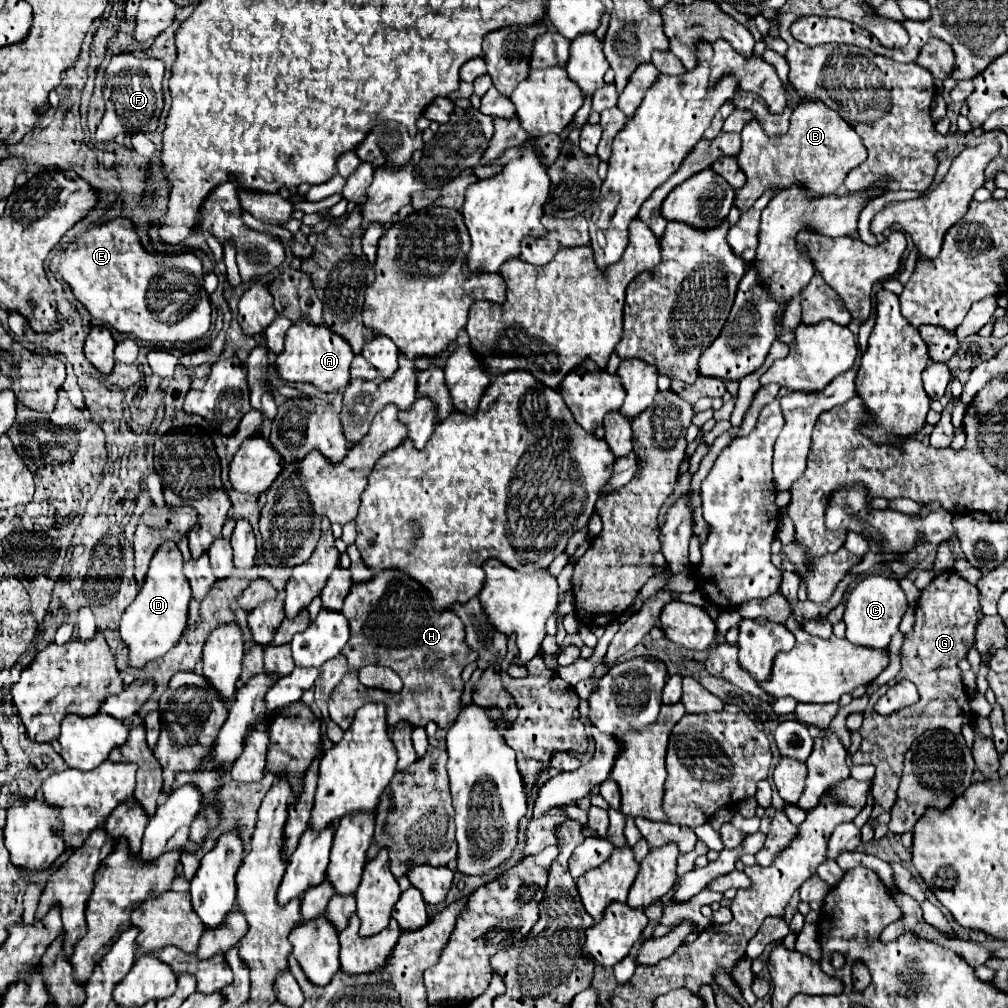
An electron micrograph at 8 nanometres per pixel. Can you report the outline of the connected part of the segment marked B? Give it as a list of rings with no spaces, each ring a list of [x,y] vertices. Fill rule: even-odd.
[[[802,100],[792,112],[786,134],[768,136],[758,120],[750,120],[744,126],[738,164],[746,174],[746,184],[736,190],[736,206],[746,212],[766,188],[774,186],[776,192],[780,192],[794,182],[800,182],[810,196],[838,192],[848,172],[860,166],[864,160],[866,146],[836,110],[830,110],[818,100]]]

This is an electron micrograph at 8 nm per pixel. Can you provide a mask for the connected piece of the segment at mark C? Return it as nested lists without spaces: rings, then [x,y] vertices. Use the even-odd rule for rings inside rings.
[[[870,574],[858,580],[850,592],[848,606],[844,612],[846,622],[846,640],[858,646],[868,648],[886,648],[890,644],[890,638],[898,632],[898,624],[908,610],[906,594],[900,588],[896,578],[888,578],[882,574]]]

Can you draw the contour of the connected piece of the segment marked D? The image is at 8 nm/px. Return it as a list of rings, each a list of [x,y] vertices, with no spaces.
[[[168,540],[168,544],[162,544],[156,550],[156,556],[152,556],[148,576],[134,598],[134,602],[124,610],[122,622],[120,622],[120,636],[130,648],[128,664],[132,668],[142,668],[150,660],[156,660],[164,656],[170,648],[178,644],[182,638],[182,632],[188,622],[188,604],[190,604],[190,588],[188,580],[182,572],[182,554],[176,546],[176,542]]]

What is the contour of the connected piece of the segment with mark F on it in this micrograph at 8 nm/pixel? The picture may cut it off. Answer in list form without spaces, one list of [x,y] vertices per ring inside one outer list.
[[[132,54],[112,56],[106,74],[102,96],[106,102],[106,110],[96,128],[96,140],[106,142],[114,140],[118,134],[134,136],[138,132],[150,134],[158,126],[158,118],[162,112],[162,76],[164,62],[154,58],[134,58]]]

